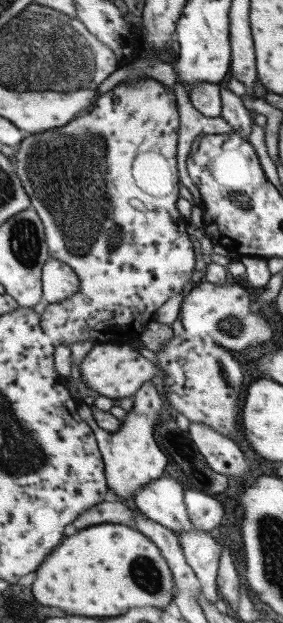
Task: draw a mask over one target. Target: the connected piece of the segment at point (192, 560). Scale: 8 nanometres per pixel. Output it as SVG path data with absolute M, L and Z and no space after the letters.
M199 530L176 533L185 563L199 580L202 595L212 604L217 599L215 576L223 544L214 534Z

